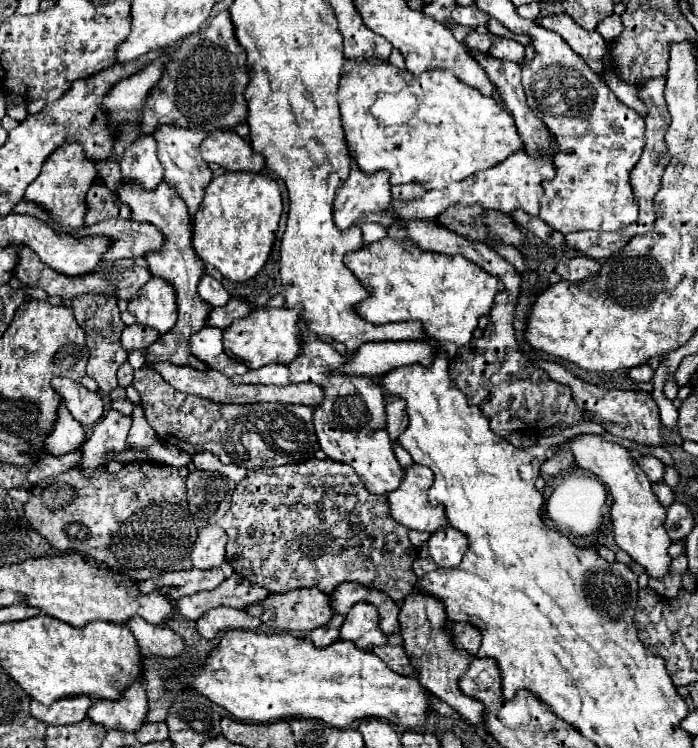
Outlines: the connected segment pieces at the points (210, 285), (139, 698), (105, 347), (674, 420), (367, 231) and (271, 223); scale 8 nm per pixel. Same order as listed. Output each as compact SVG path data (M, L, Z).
M204 276L200 282L202 282L202 284L198 286L198 294L200 294L200 298L202 298L204 302L208 302L208 304L214 306L214 308L228 304L230 294L224 290L224 286L222 286L218 280L214 280L212 276Z
M132 684L128 692L124 692L124 700L110 702L110 700L96 700L96 704L88 710L88 718L102 726L104 730L118 730L118 732L138 732L140 726L146 722L148 714L148 700L142 684Z
M82 296L72 300L74 314L82 314L82 328L86 332L86 346L90 350L90 360L86 366L86 374L94 378L102 392L112 392L118 388L116 370L128 358L128 352L120 346L120 334L124 330L124 322L120 320L120 312L116 306L116 296Z
M654 386L654 392L652 392L652 398L656 400L658 408L660 408L660 416L662 416L662 422L664 426L672 432L672 434L678 434L678 410L676 406L664 398L662 394L662 388Z
M364 224L360 228L362 228L362 234L364 234L364 242L366 244L376 242L376 240L380 240L380 238L386 236L386 228L380 226L380 224Z
M226 172L206 186L200 210L194 214L192 242L196 254L224 278L246 282L260 272L272 250L282 214L280 186L274 178L254 172Z

